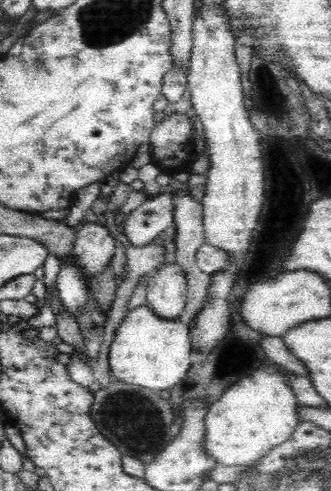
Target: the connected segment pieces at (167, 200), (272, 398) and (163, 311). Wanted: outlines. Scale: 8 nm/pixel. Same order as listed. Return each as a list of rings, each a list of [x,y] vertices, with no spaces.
[[[164,191],[160,196],[147,198],[138,208],[135,208],[125,220],[125,225],[118,231],[121,238],[126,238],[134,246],[146,246],[153,242],[168,225],[173,224],[174,203],[171,193]]]
[[[279,365],[261,367],[229,386],[208,407],[203,447],[212,461],[238,467],[253,464],[292,436],[302,420],[297,415],[296,390],[290,388],[285,379],[288,373]]]
[[[175,262],[162,266],[148,282],[147,306],[160,318],[179,318],[187,300],[187,280],[182,267]]]

